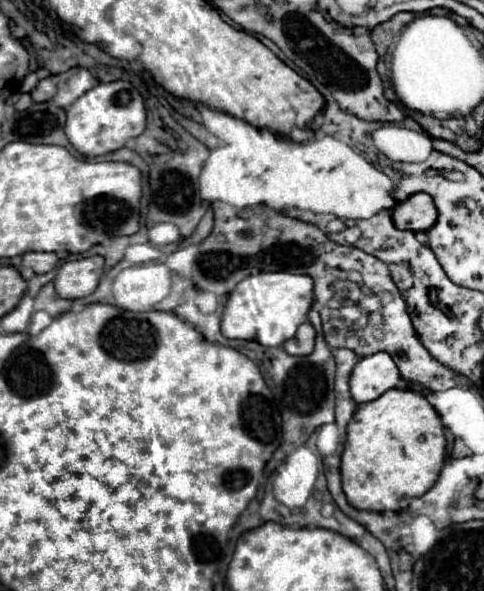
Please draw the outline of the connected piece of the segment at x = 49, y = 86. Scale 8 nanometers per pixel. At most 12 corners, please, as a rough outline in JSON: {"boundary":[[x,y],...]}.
{"boundary":[[45,78],[31,92],[33,102],[47,102],[57,86]]}

